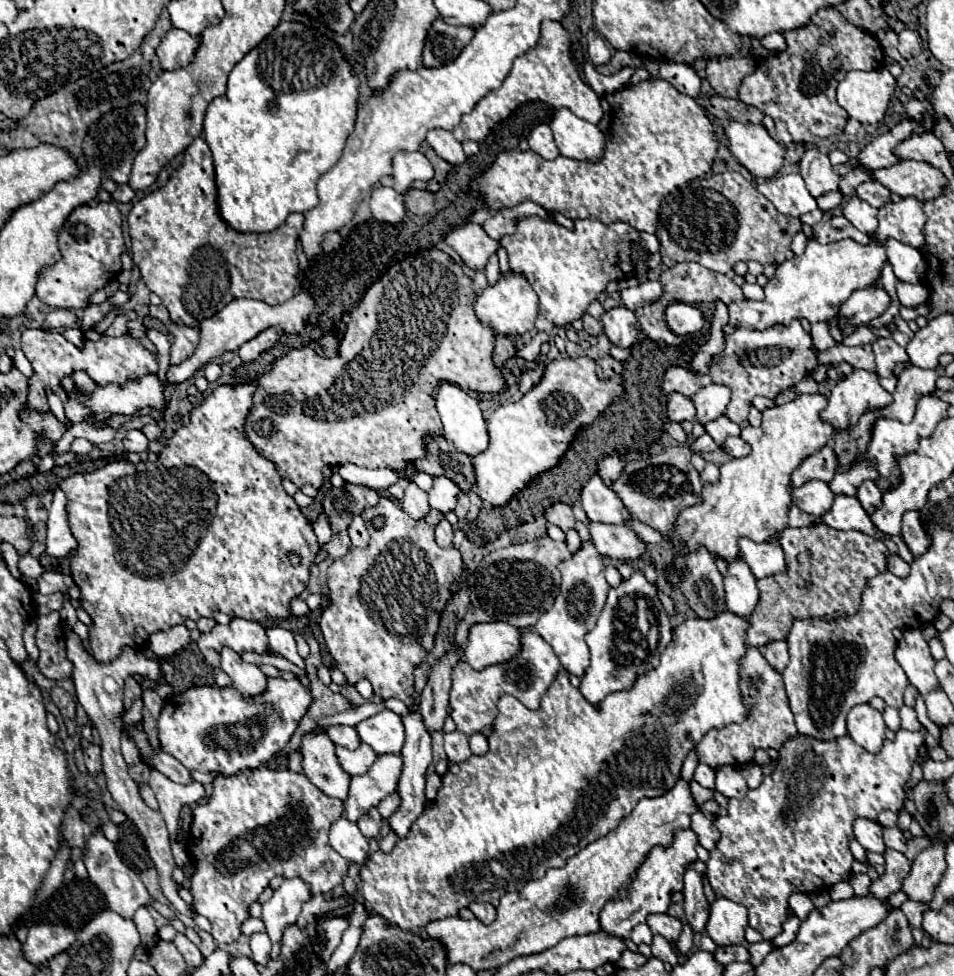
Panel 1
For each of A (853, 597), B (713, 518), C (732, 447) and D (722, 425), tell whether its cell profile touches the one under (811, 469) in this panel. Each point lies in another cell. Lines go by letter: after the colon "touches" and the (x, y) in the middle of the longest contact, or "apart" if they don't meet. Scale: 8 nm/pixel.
A: apart
B: touches (802, 460)
C: apart
D: apart

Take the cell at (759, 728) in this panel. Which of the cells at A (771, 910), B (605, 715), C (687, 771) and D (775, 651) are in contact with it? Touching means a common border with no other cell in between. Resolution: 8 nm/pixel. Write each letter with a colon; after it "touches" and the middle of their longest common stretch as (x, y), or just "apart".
A: touches (785, 741)
B: touches (742, 702)
C: touches (696, 755)
D: touches (768, 662)

